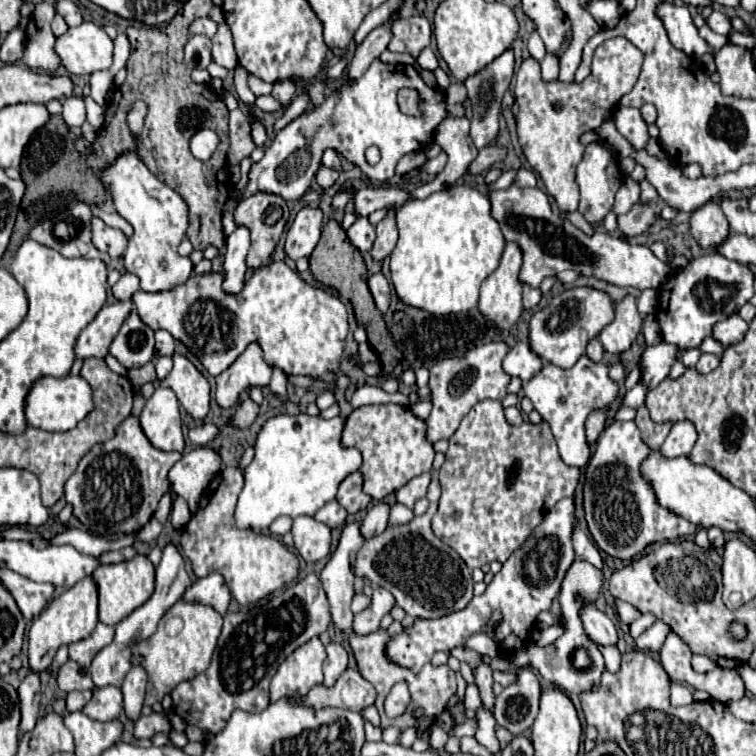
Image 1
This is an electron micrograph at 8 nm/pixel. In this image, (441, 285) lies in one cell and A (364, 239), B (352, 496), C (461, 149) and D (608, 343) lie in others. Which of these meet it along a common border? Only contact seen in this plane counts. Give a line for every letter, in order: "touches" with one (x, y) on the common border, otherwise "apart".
A: apart
B: apart
C: touches (438, 190)
D: apart

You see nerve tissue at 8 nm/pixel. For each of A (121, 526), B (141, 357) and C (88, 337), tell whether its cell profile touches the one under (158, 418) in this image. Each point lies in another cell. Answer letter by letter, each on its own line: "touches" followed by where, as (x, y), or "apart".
A: touches (150, 441)
B: apart
C: apart

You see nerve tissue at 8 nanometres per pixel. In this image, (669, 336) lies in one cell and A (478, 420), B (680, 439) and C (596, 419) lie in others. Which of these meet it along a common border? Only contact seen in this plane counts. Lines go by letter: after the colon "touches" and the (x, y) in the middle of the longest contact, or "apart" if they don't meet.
A: apart
B: apart
C: apart

